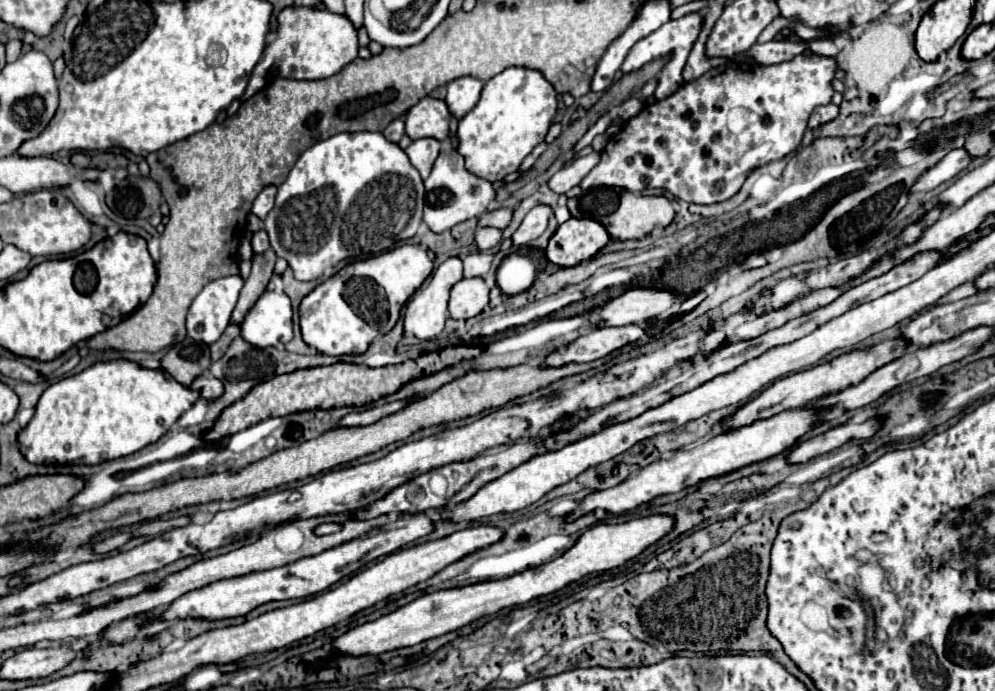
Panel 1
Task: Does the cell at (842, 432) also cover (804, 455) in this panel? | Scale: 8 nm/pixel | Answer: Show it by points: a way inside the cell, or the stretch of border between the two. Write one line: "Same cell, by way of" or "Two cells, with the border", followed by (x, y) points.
Same cell, by way of (824, 446)

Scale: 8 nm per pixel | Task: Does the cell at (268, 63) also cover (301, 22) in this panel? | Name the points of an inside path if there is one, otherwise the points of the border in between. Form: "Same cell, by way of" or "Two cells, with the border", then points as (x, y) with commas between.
Same cell, by way of (268, 62)

